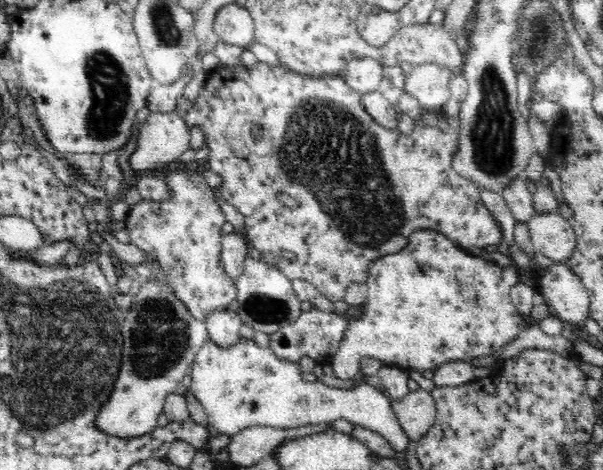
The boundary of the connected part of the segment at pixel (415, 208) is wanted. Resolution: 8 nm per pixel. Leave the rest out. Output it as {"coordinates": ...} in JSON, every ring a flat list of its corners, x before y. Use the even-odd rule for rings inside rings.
{"coordinates":[[257,62,252,68,246,66,234,66,217,68,208,73,203,88,199,91,199,97,194,102,188,113,183,113,183,121,189,127,200,126,204,132,204,145,209,148,208,162,210,170,224,180,216,190,220,196,233,205,245,219,244,237,248,245,257,249,263,255,264,262,278,268,288,279,305,279,314,287,317,287,328,300,342,301,350,283,365,284,368,281,368,269,370,263,384,257,384,255,396,254,403,251,409,243,409,238,418,229,433,229,439,231,450,239,458,248,468,251,471,247,487,248,490,245,499,246,503,242,502,230,498,222,492,216,492,212,484,206,480,198,480,187,469,179,458,174,452,166,452,159,456,155,459,145,459,135,456,131,444,133,437,127,420,125,411,135,381,127,365,111,361,103,361,95,344,82,342,75,307,76,289,70,281,64,269,66,264,62],[288,193,297,201,295,207,286,207,280,203,278,194]]}

